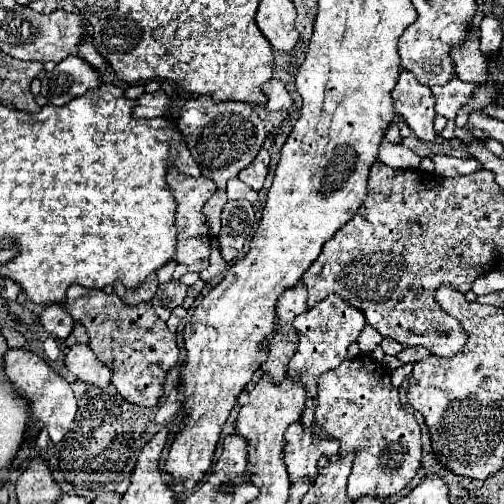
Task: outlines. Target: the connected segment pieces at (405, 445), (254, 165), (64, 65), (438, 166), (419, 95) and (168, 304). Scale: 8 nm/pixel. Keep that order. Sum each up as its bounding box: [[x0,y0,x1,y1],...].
[[315,355,421,501],[239,149,269,191],[41,55,99,105],[431,155,481,177],[391,71,437,141],[151,281,187,321]]

